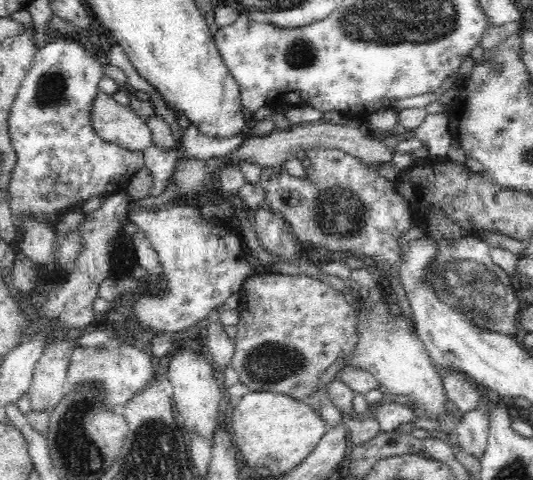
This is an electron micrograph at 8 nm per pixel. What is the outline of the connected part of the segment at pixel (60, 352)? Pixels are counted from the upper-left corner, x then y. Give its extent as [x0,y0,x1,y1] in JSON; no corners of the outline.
[29,339,75,412]

